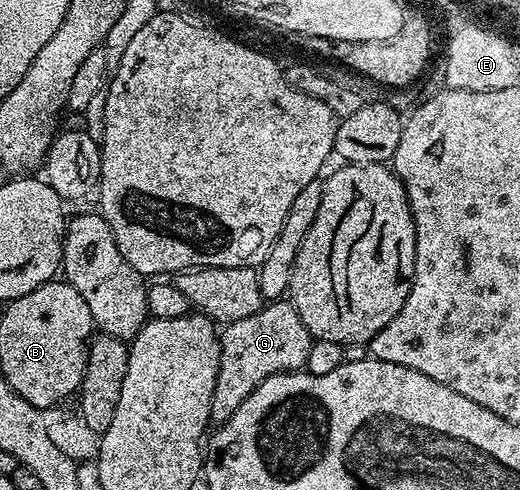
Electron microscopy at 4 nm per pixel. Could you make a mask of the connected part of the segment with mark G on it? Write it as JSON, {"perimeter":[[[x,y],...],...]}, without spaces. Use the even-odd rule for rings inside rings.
{"perimeter":[[[288,301],[265,302],[258,313],[227,324],[219,336],[220,364],[214,381],[211,417],[211,422],[216,425],[225,423],[234,409],[243,407],[266,377],[301,370],[306,357],[310,357],[310,345],[314,341],[306,325],[302,325],[302,317],[298,317]]]}

